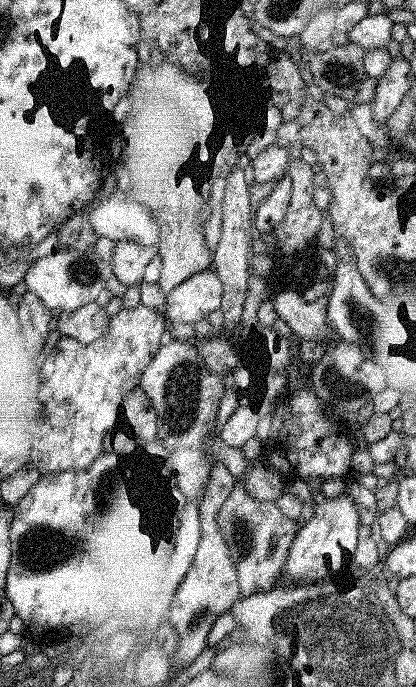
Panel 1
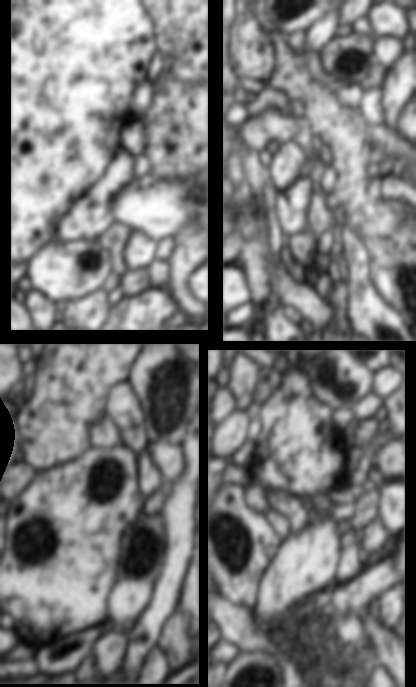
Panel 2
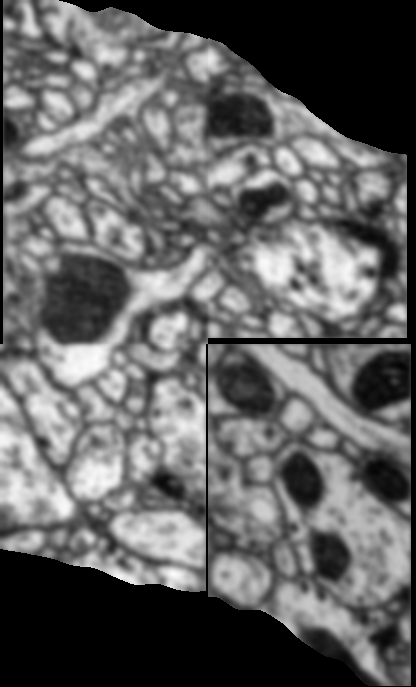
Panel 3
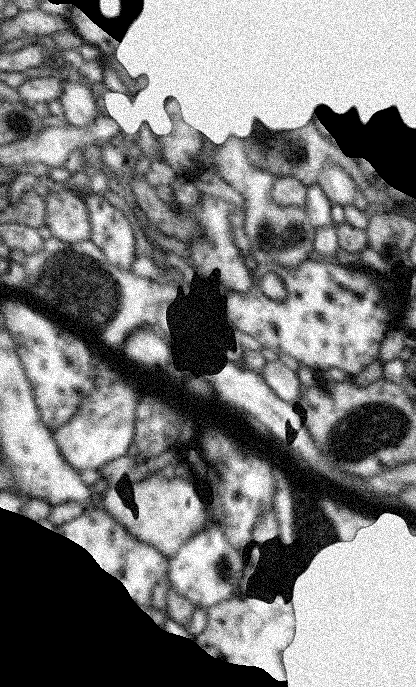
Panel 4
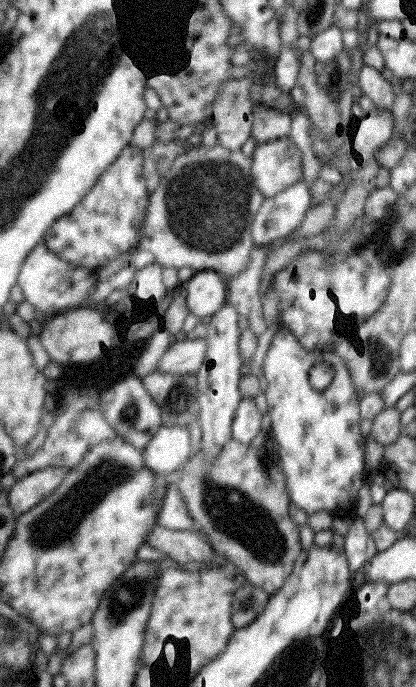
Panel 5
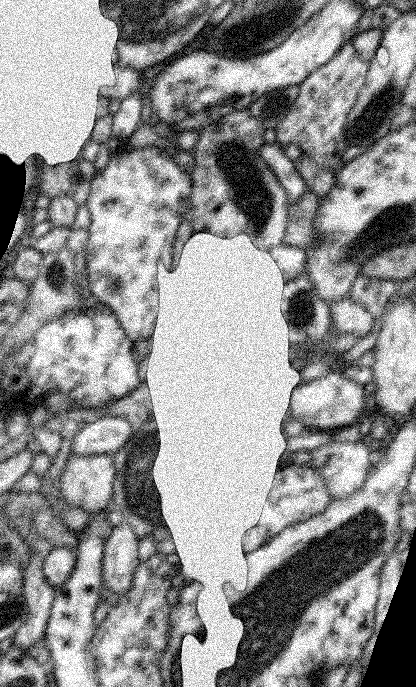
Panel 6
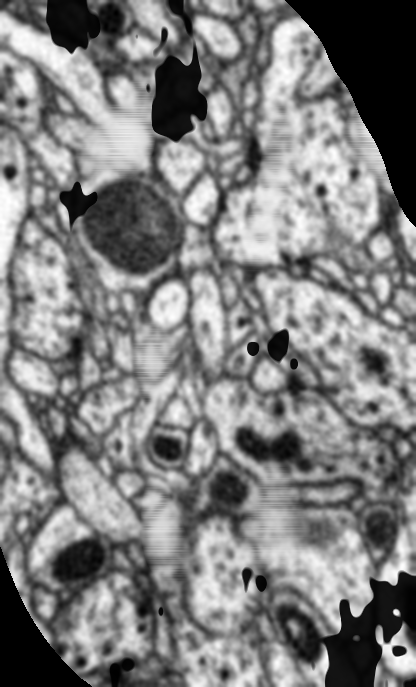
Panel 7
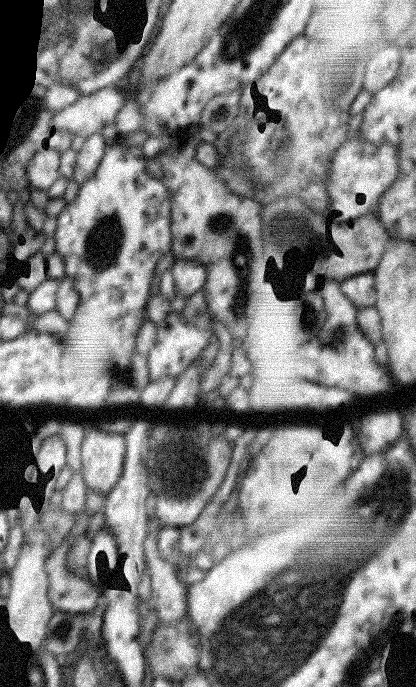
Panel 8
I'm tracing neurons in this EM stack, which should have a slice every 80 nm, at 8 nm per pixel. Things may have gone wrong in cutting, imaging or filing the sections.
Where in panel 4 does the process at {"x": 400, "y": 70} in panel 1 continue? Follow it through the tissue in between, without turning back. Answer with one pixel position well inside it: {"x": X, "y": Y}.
{"x": 76, "y": 98}

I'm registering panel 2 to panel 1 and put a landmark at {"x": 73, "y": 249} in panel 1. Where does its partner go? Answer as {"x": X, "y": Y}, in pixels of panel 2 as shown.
{"x": 79, "y": 238}

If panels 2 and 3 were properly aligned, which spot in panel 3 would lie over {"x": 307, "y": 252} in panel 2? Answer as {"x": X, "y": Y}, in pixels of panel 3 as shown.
{"x": 162, "y": 240}

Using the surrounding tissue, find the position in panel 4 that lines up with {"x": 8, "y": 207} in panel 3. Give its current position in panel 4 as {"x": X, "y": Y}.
{"x": 14, "y": 202}

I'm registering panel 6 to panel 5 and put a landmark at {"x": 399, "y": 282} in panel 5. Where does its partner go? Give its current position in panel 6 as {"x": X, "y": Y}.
{"x": 23, "y": 343}

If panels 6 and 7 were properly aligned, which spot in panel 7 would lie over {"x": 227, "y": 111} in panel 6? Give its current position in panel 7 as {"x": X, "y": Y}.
{"x": 403, "y": 489}

